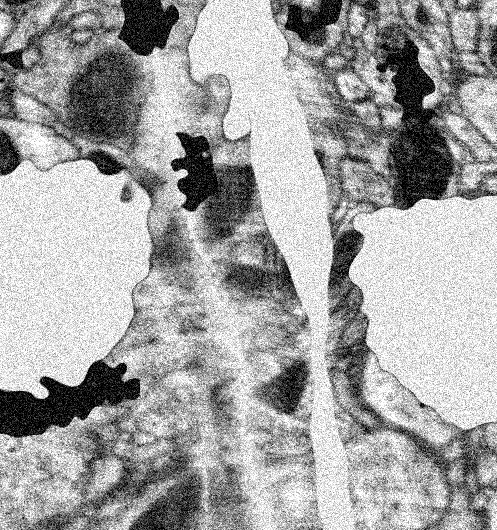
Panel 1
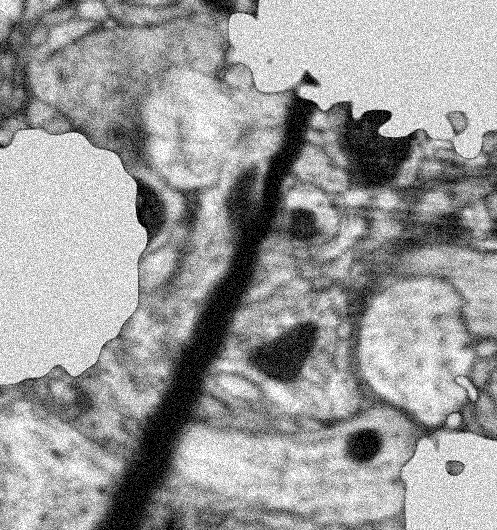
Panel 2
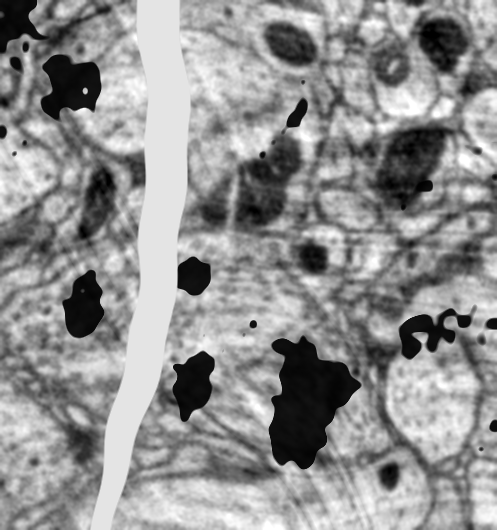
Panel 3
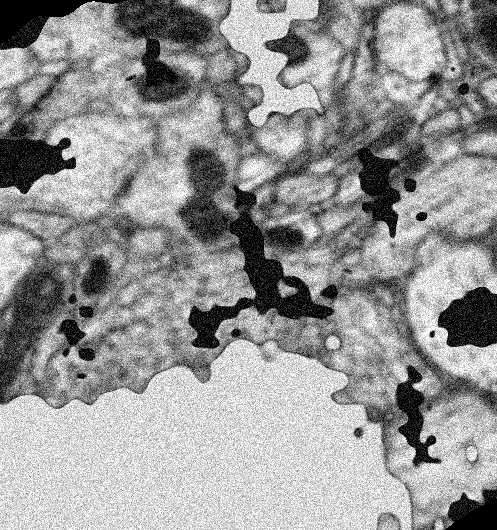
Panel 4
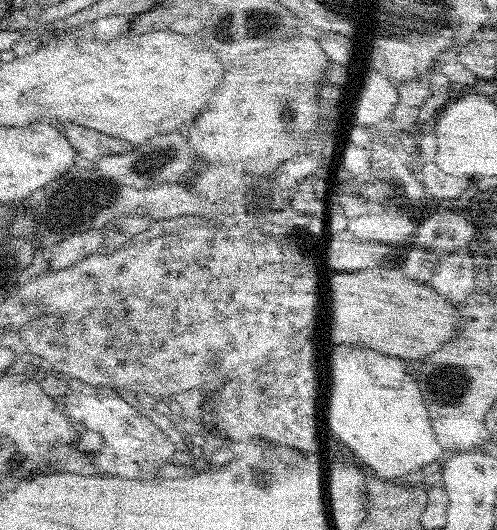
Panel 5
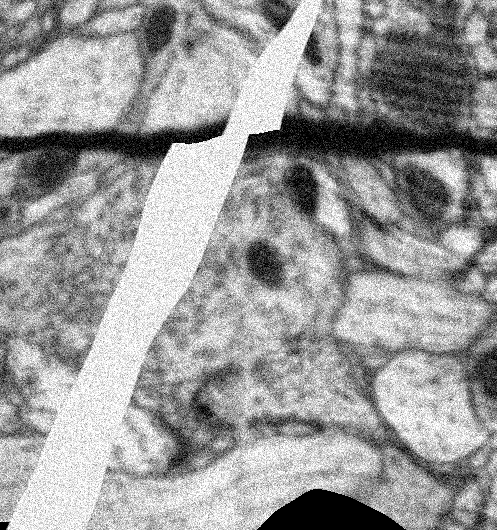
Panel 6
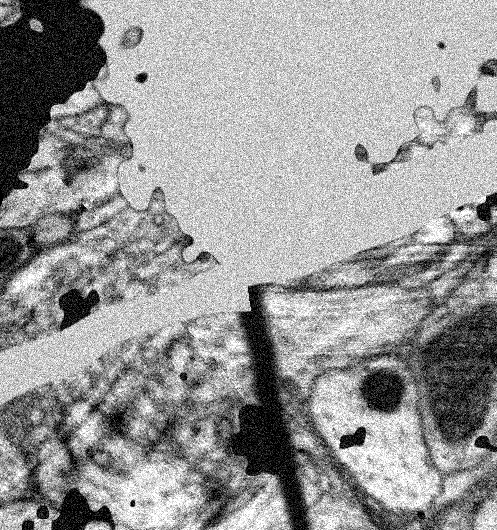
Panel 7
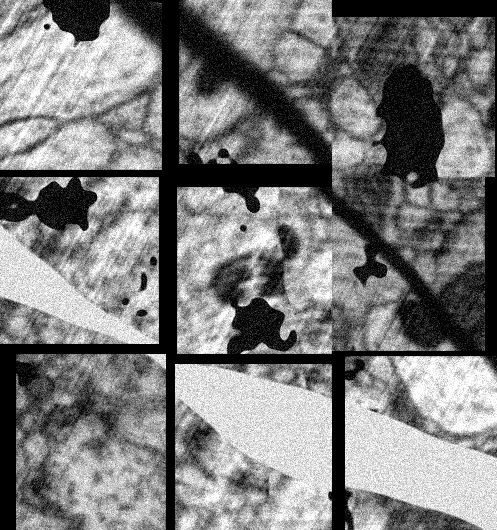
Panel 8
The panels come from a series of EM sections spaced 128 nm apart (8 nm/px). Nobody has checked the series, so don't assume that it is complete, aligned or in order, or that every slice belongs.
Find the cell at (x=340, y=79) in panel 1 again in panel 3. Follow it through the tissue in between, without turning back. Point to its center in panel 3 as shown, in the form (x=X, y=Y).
(x=344, y=123)

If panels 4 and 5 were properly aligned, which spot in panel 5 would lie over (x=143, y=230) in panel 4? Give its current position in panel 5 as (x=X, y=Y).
(x=204, y=183)

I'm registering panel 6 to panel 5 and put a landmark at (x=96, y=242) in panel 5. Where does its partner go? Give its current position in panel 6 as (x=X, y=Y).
(x=54, y=206)

